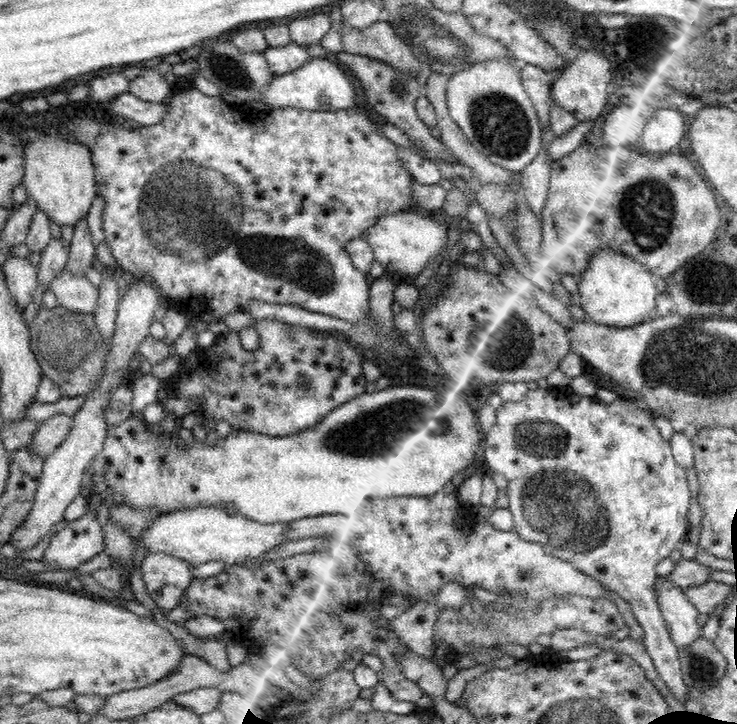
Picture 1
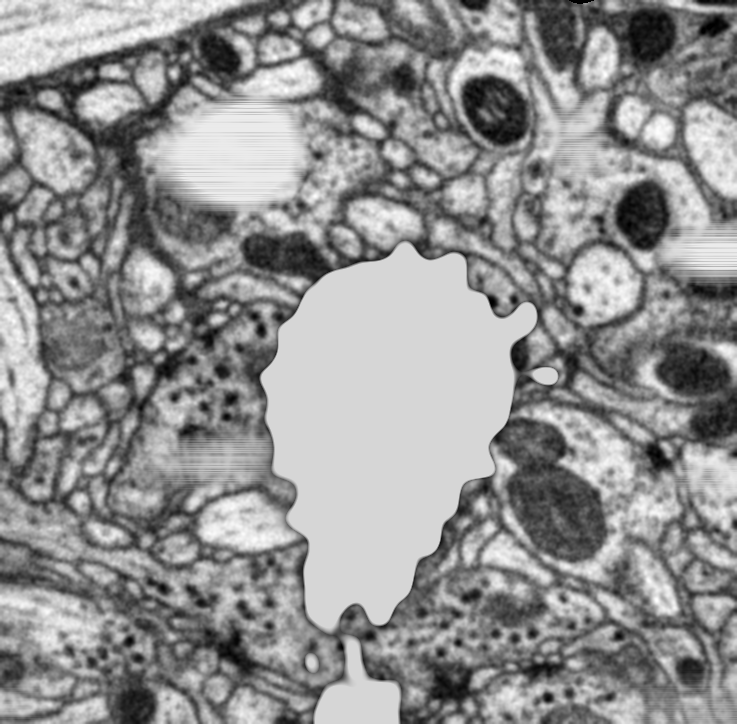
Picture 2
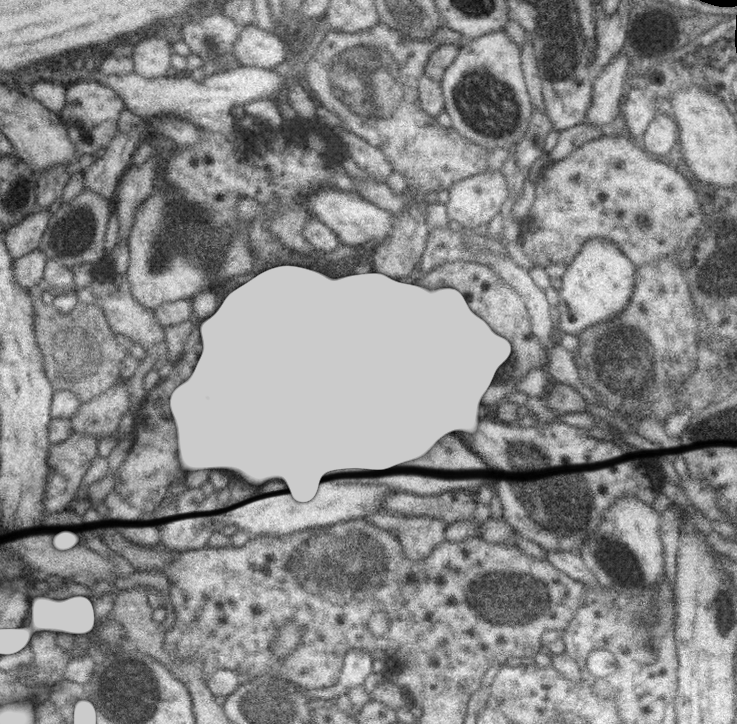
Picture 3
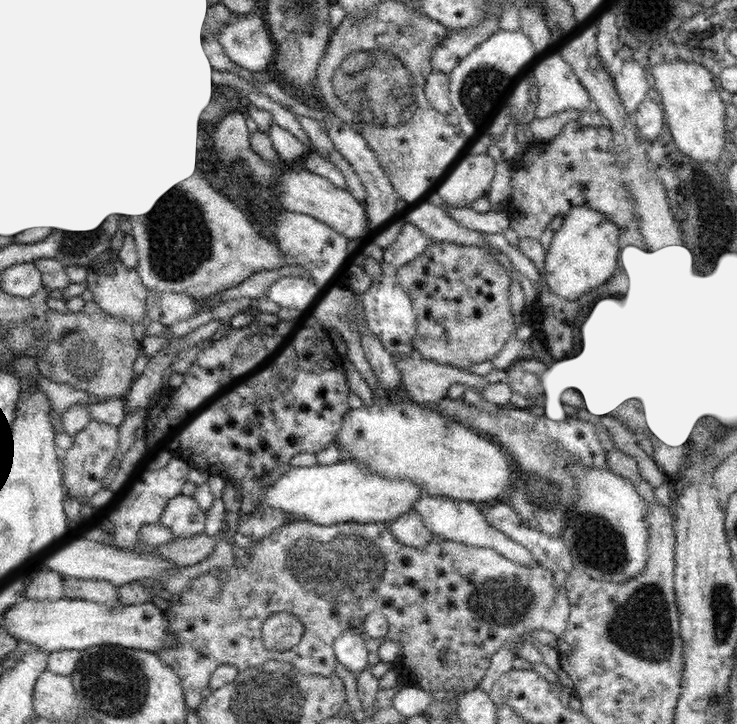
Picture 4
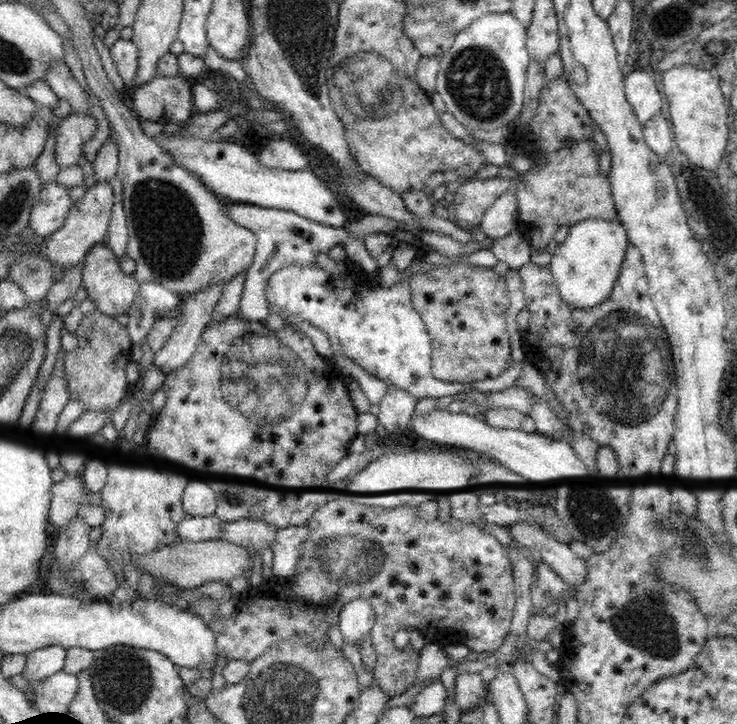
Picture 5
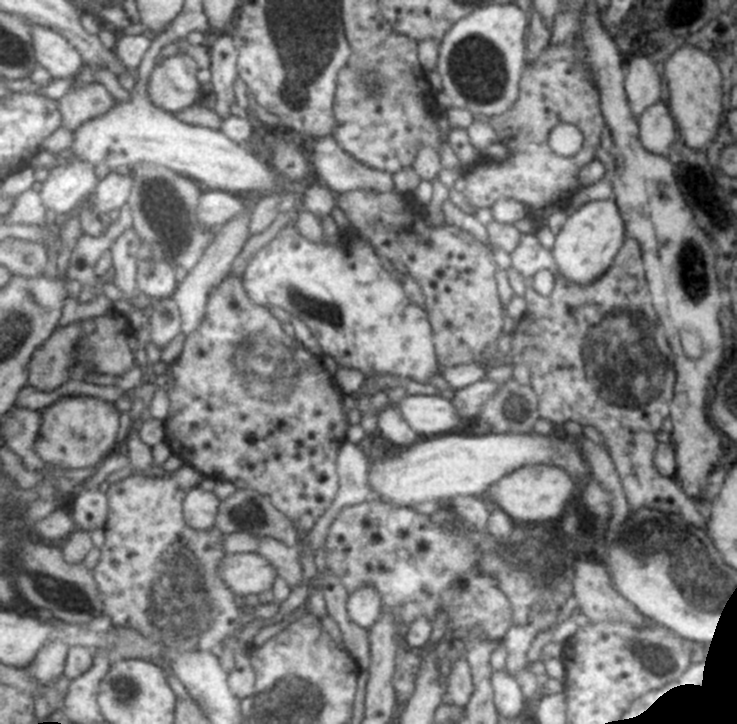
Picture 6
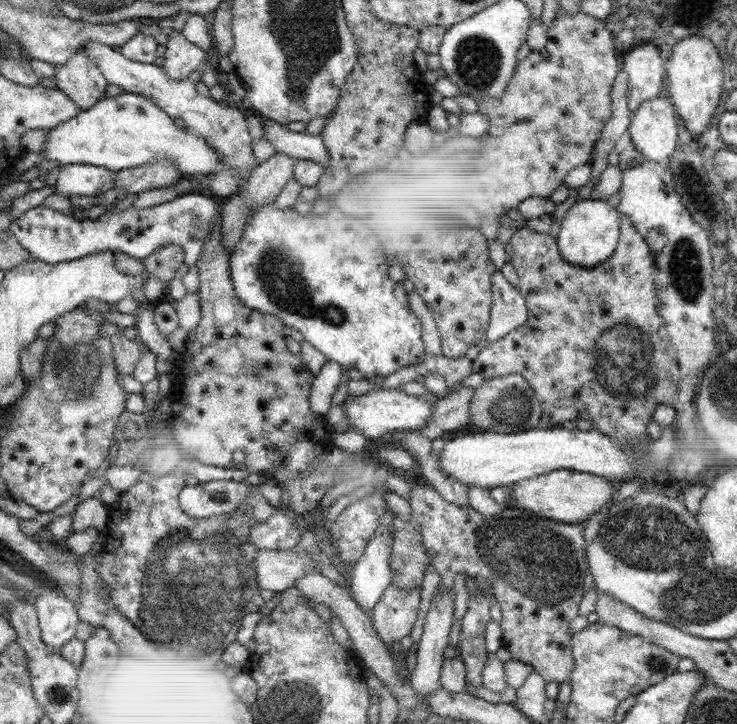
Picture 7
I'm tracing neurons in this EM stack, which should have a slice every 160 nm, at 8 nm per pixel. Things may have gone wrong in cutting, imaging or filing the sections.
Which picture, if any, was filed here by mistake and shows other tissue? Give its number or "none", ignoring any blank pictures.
none

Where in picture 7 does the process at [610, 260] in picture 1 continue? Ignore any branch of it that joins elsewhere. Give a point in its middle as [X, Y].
[589, 234]

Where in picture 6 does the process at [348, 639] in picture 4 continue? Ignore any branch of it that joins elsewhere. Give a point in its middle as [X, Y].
[364, 606]

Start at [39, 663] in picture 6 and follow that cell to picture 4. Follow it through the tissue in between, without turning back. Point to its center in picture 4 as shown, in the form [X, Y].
[14, 705]

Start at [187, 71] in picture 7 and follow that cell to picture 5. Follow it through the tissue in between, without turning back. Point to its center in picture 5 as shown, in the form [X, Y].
[169, 100]

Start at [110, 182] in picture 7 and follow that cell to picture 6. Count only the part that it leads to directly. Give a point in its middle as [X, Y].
[66, 186]

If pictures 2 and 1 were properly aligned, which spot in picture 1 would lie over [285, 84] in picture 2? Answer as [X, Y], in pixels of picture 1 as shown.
[281, 90]

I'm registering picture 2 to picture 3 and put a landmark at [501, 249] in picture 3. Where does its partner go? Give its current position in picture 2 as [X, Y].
[500, 240]

